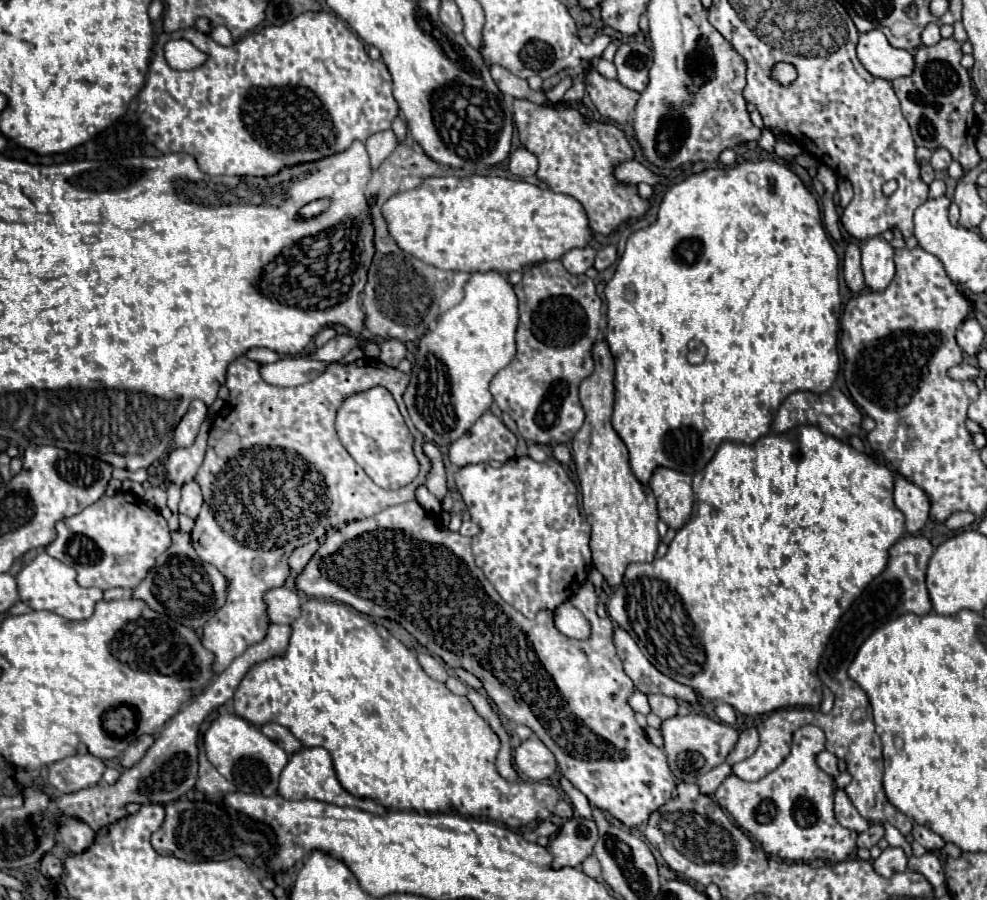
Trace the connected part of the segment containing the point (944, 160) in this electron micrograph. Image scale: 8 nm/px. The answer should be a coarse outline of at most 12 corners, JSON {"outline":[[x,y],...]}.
{"outline":[[946,149],[932,153],[930,165],[934,171],[944,171],[952,163]]}

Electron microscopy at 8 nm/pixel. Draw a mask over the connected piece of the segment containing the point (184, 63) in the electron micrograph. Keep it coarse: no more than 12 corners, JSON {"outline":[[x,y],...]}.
{"outline":[[168,41],[168,65],[192,70],[206,63],[206,53],[188,41]]}

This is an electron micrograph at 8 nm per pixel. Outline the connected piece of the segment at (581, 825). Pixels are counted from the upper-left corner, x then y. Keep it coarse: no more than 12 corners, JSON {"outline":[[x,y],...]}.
{"outline":[[568,819],[548,847],[554,867],[578,867],[592,853],[598,827]]}

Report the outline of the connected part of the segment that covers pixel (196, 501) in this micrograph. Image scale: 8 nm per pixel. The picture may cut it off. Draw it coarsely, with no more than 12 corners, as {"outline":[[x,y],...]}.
{"outline":[[182,487],[180,513],[196,519],[202,509],[200,487]]}

